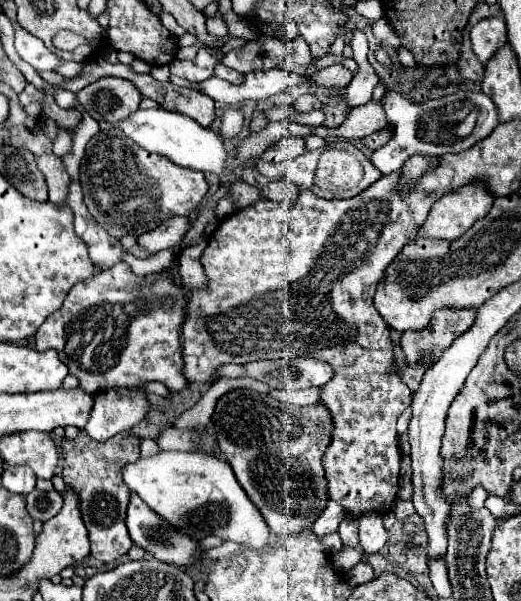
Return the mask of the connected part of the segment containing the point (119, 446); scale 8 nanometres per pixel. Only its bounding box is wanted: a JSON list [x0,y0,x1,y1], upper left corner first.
[60,429,142,563]

